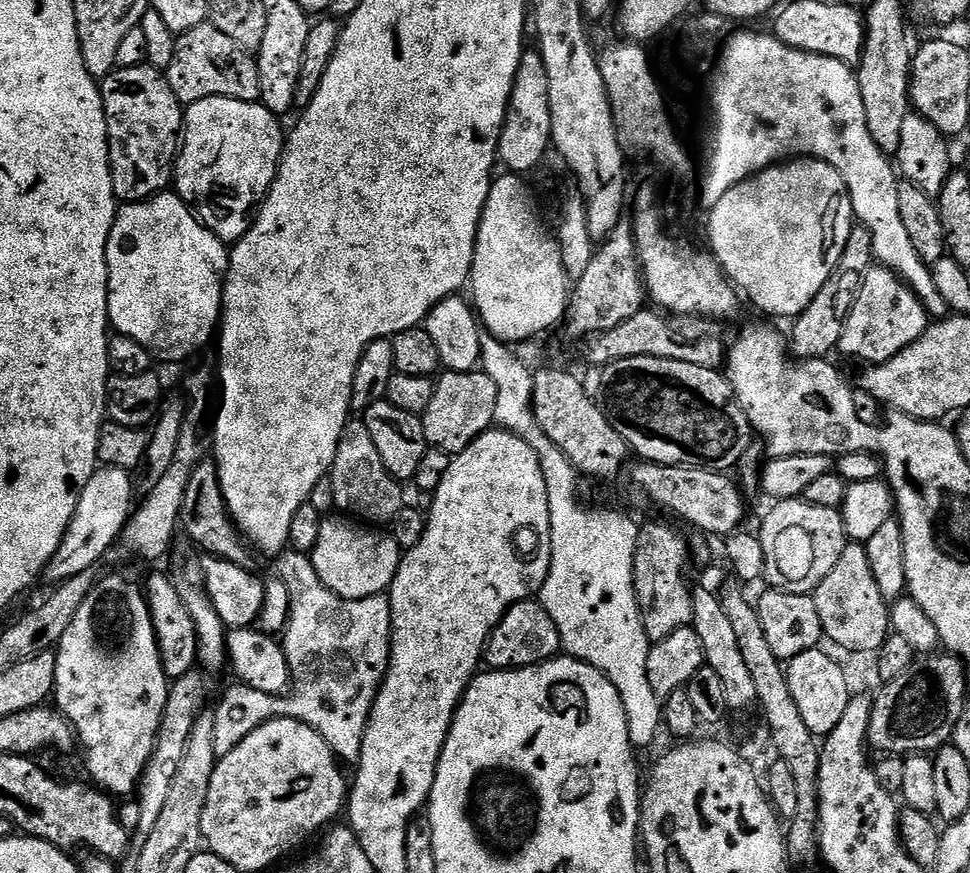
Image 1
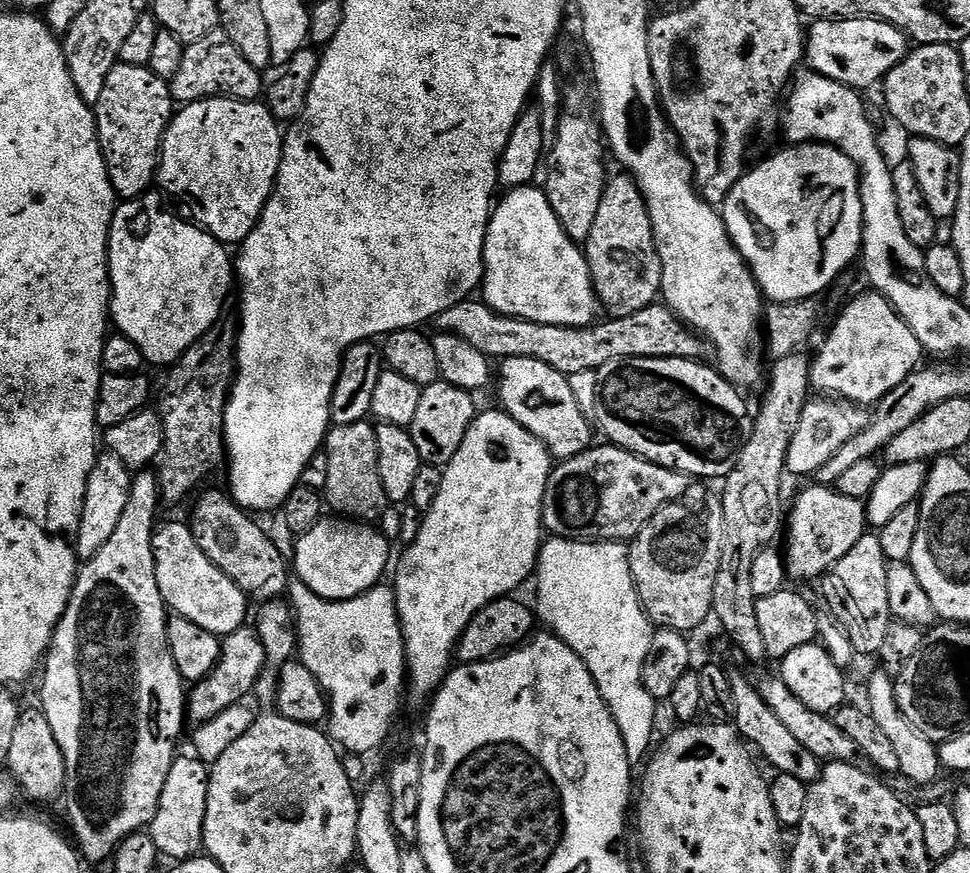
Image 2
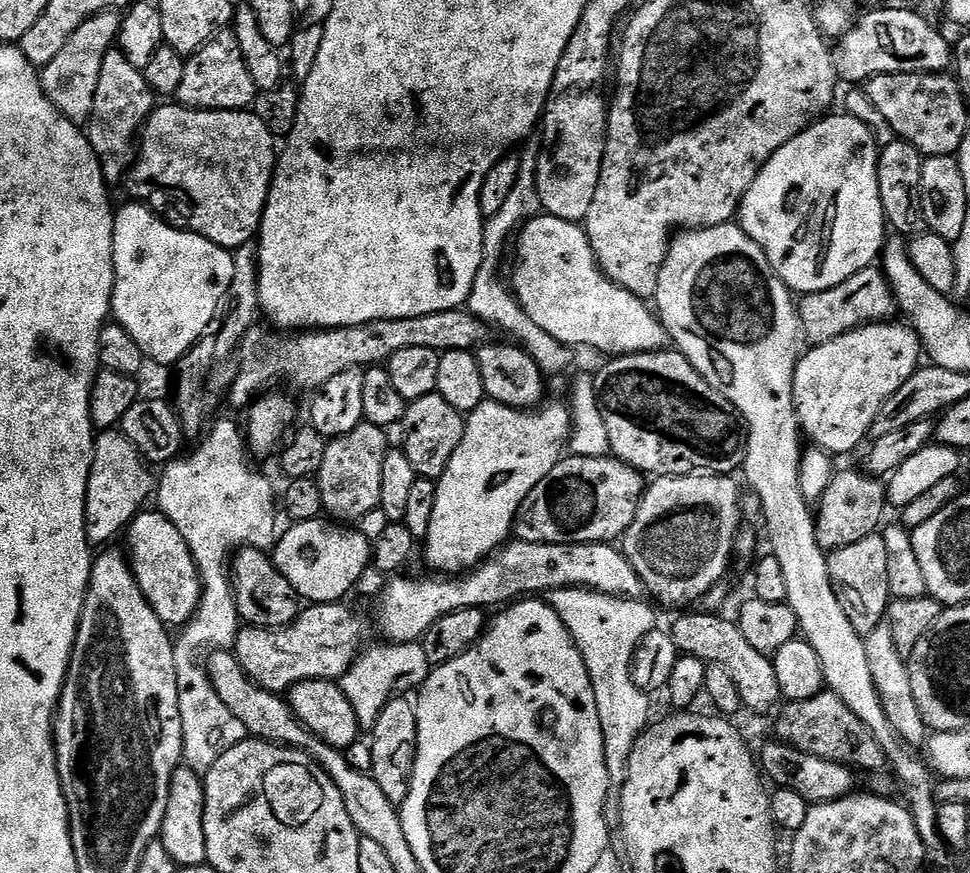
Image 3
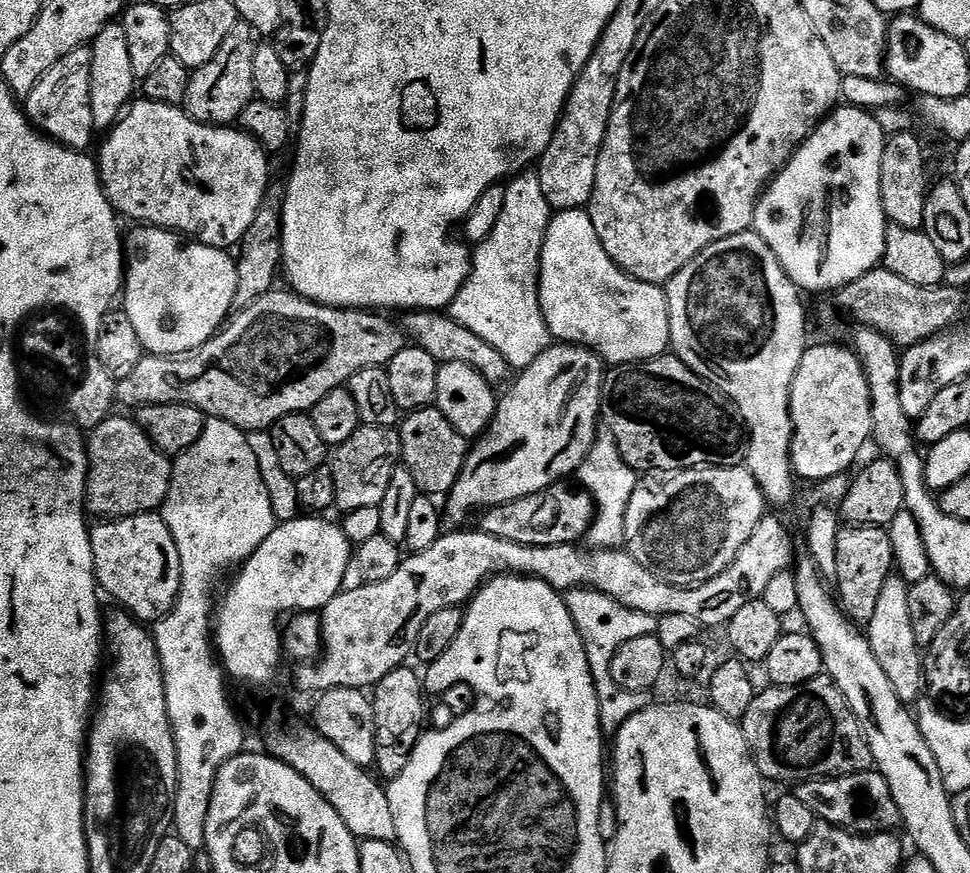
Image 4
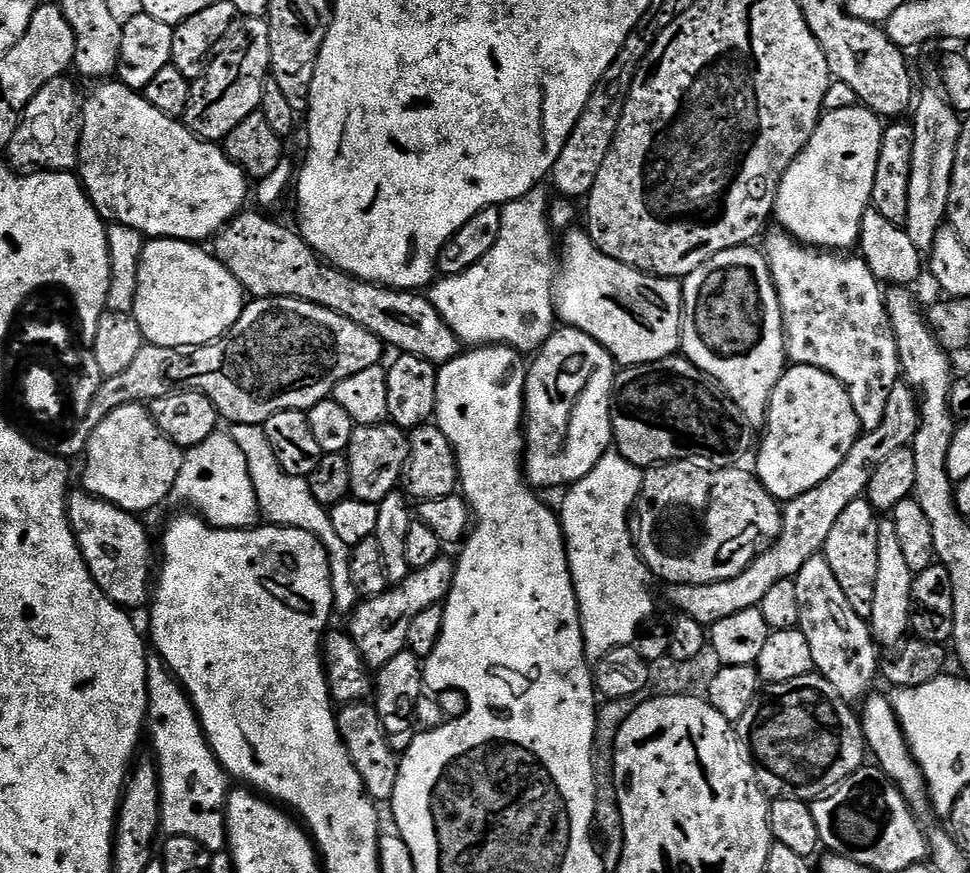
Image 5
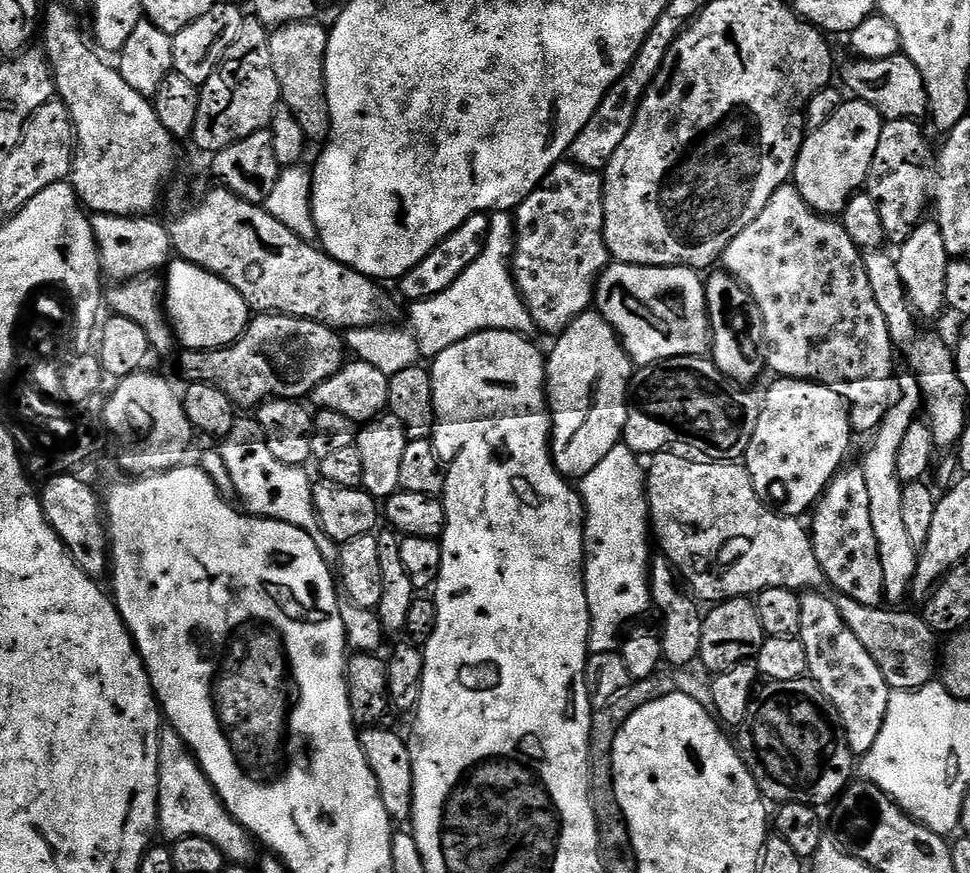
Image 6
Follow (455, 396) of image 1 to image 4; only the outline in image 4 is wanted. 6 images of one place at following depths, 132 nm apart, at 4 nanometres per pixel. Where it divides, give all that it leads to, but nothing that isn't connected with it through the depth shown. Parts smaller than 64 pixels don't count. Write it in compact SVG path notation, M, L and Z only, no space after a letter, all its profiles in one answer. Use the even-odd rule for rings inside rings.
M435 406L407 413L398 431L402 466L410 470L410 478L414 478L417 493L433 498L447 497L464 469L470 451L469 437L458 434L450 418L446 418L446 414L442 414Z

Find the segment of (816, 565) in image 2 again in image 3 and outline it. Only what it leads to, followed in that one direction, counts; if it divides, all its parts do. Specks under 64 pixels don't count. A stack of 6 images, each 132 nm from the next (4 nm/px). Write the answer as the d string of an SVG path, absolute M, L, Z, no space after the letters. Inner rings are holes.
M860 470L837 471L830 482L830 490L826 490L814 512L816 537L820 547L825 553L829 553L836 548L851 546L852 543L873 535L881 527L880 519L884 516L884 508L886 509L886 488L879 479Z

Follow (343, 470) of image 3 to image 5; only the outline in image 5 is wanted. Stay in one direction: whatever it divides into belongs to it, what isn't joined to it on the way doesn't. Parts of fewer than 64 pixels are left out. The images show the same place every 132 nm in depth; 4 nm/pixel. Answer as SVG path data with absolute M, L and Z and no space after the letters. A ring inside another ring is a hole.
M361 424L350 438L347 450L350 462L351 499L379 504L386 494L397 491L408 467L408 432L396 424Z

